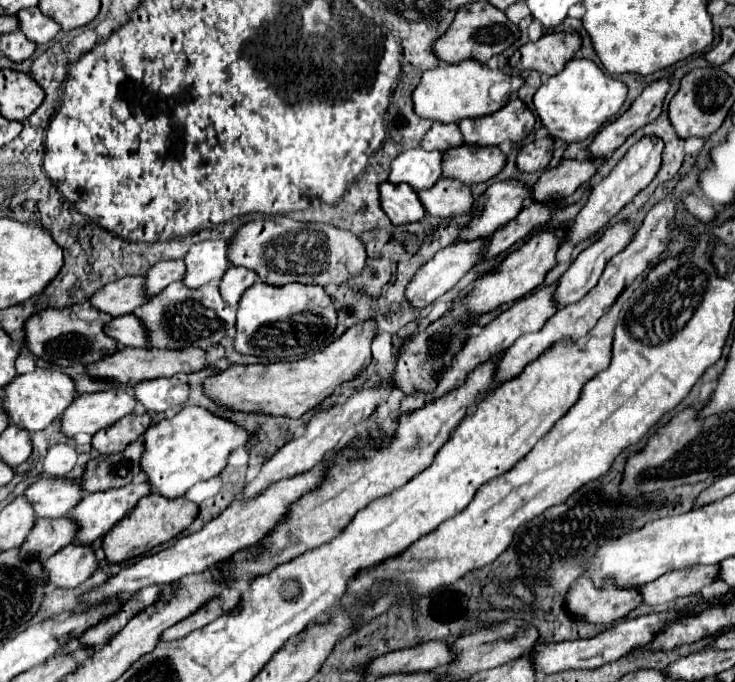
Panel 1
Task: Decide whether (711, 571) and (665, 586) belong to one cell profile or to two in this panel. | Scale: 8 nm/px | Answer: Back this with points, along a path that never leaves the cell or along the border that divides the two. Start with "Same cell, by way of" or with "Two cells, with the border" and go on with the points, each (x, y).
Same cell, by way of (688, 581)

